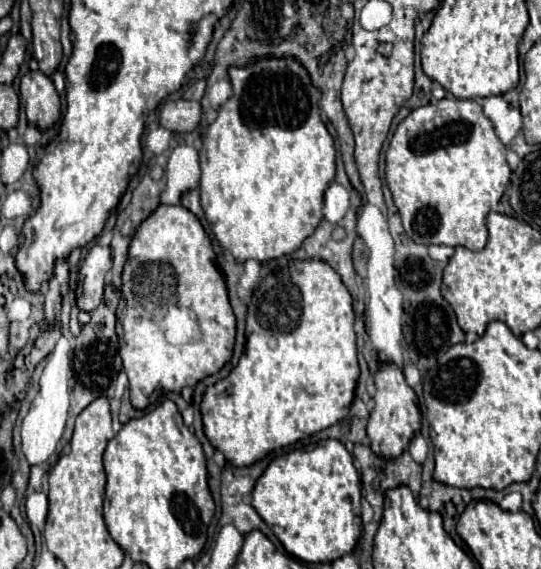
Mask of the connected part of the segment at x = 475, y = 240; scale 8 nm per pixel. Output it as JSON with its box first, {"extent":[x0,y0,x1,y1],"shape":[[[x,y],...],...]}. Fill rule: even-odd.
{"extent":[385,95,511,251],"shape":[[[447,95],[437,101],[437,105],[429,103],[413,109],[397,125],[385,153],[385,182],[393,193],[405,233],[421,245],[437,243],[449,247],[463,245],[471,251],[483,249],[487,243],[485,217],[496,210],[511,177],[505,149],[507,147],[495,135],[493,123],[483,115],[483,107],[475,99],[457,99]]]}

